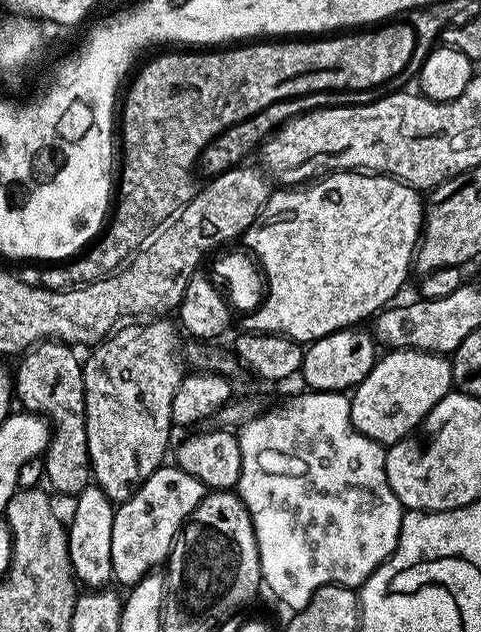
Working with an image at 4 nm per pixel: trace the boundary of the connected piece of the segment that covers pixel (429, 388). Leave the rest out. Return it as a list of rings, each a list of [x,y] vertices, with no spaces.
[[[416,348],[387,350],[350,393],[351,421],[361,434],[378,444],[390,446],[408,439],[414,433],[411,431],[422,425],[429,410],[433,410],[433,406],[441,402],[452,388],[451,361],[446,355]]]

